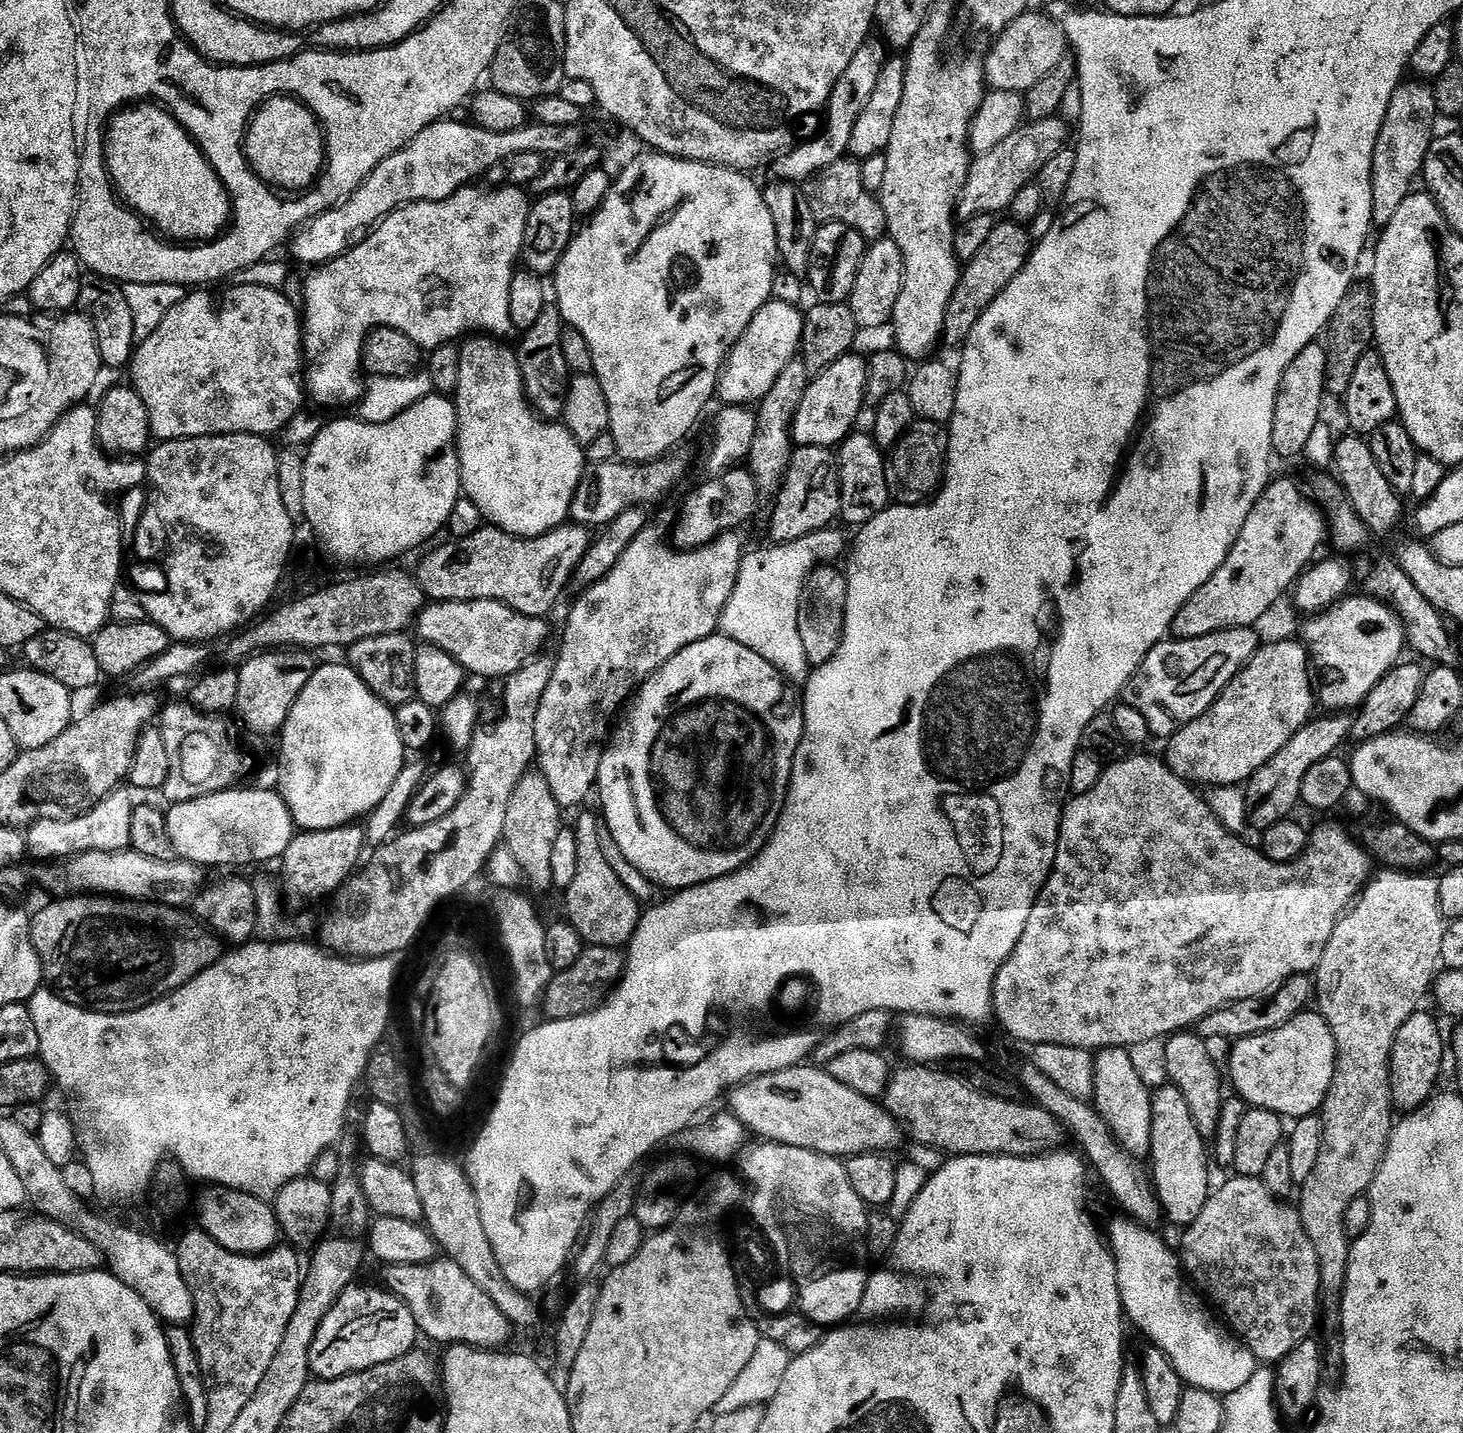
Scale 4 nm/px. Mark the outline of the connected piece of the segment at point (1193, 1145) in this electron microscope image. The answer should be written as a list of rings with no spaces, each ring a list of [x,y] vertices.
[[[1170,1082],[1165,1083],[1165,1088],[1157,1087],[1152,1094],[1152,1185],[1164,1208],[1167,1223],[1177,1224],[1180,1230],[1187,1228],[1198,1214],[1202,1214],[1202,1206],[1206,1206],[1213,1187],[1208,1177],[1210,1152],[1207,1147],[1204,1149],[1204,1144],[1206,1137],[1198,1130],[1194,1114],[1190,1114],[1190,1105],[1186,1098],[1182,1098],[1182,1090]]]

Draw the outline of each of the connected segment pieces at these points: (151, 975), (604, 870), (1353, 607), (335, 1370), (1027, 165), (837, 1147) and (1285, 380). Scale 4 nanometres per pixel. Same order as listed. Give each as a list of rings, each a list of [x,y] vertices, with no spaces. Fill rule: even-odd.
[[[73,894],[67,898],[53,899],[53,904],[48,904],[40,913],[32,916],[32,941],[34,950],[40,956],[45,969],[56,976],[64,972],[64,999],[72,1004],[79,1004],[81,1008],[91,1008],[97,1012],[133,1012],[139,1008],[145,1008],[147,1004],[153,1004],[160,997],[178,990],[183,984],[188,984],[202,970],[206,970],[215,964],[222,955],[221,941],[191,911],[184,908],[171,908],[168,904],[158,904],[146,900],[126,900],[115,896],[102,896],[99,894]]]
[[[584,812],[574,823],[576,841],[578,842],[578,874],[574,882],[563,893],[564,908],[568,923],[574,925],[585,945],[606,946],[623,949],[631,940],[642,915],[642,905],[636,900],[626,886],[614,874],[610,862],[602,858],[602,824],[592,812]],[[597,820],[597,821],[596,821]]]
[[[1349,595],[1338,604],[1321,612],[1302,628],[1302,640],[1314,657],[1318,676],[1324,679],[1322,704],[1328,710],[1356,710],[1364,699],[1382,682],[1382,678],[1406,652],[1405,625],[1399,613],[1383,600]]]
[[[383,1287],[347,1288],[334,1302],[330,1314],[318,1326],[318,1334],[310,1346],[312,1376],[337,1380],[351,1372],[361,1372],[391,1360],[397,1360],[417,1347],[418,1329],[414,1314],[395,1294]]]
[[[1060,118],[1024,122],[1014,130],[1014,134],[1010,134],[1010,138],[998,142],[994,150],[976,156],[971,161],[964,188],[960,191],[955,215],[965,220],[987,212],[1000,214],[1003,208],[1004,211],[1011,209],[1014,194],[1018,194],[1022,186],[1033,183],[1039,177],[1042,166],[1046,166],[1046,162],[1050,162],[1050,158],[1054,158],[1054,154],[1069,143],[1067,127],[1069,125]]]
[[[804,1067],[768,1072],[736,1085],[727,1097],[727,1107],[749,1133],[757,1132],[757,1137],[774,1144],[798,1146],[837,1158],[888,1150],[896,1140],[898,1125],[881,1103],[842,1086],[823,1067]]]
[[[1313,342],[1302,349],[1298,358],[1286,366],[1286,374],[1282,374],[1280,389],[1276,395],[1276,409],[1274,410],[1274,430],[1272,431],[1272,451],[1277,457],[1292,460],[1303,457],[1306,442],[1318,426],[1322,418],[1320,412],[1326,401],[1326,350],[1324,344]]]

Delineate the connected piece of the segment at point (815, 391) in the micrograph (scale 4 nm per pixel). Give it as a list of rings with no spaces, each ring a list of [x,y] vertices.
[[[849,354],[838,358],[826,370],[815,373],[811,377],[806,394],[792,419],[793,445],[805,448],[818,446],[819,448],[835,449],[843,444],[847,436],[852,435],[857,427],[856,419],[860,411],[865,411],[864,391],[866,390],[867,364],[864,356]]]

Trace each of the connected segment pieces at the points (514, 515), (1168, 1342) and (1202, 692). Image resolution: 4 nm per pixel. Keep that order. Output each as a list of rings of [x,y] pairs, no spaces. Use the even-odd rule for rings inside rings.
[[[476,334],[459,345],[462,367],[458,373],[454,403],[458,418],[456,453],[460,459],[460,486],[463,495],[482,510],[489,525],[512,536],[541,536],[553,532],[569,519],[574,490],[584,477],[585,449],[563,423],[549,422],[532,411],[524,394],[516,353],[504,344],[507,343],[487,334]]]
[[[1119,1219],[1112,1224],[1110,1247],[1116,1257],[1125,1317],[1131,1323],[1133,1320],[1152,1339],[1151,1343],[1168,1355],[1187,1387],[1215,1392],[1223,1398],[1246,1386],[1258,1367],[1255,1354],[1222,1326],[1199,1291],[1184,1292],[1186,1273],[1182,1261],[1173,1249],[1168,1249],[1162,1237],[1156,1236],[1160,1234],[1134,1220]]]
[[[1234,627],[1196,639],[1160,641],[1128,680],[1122,693],[1123,703],[1141,710],[1153,737],[1169,739],[1213,704],[1259,647],[1253,627]]]

